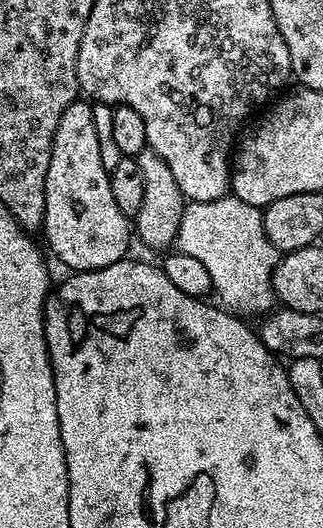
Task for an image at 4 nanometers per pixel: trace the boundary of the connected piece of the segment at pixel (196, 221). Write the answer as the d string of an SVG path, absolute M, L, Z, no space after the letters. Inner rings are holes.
M233 196L207 202L187 201L176 246L181 253L204 264L208 276L212 276L216 298L217 294L219 298L217 301L235 315L262 316L275 305L274 270L278 266L280 252L264 232L259 207L244 204Z

